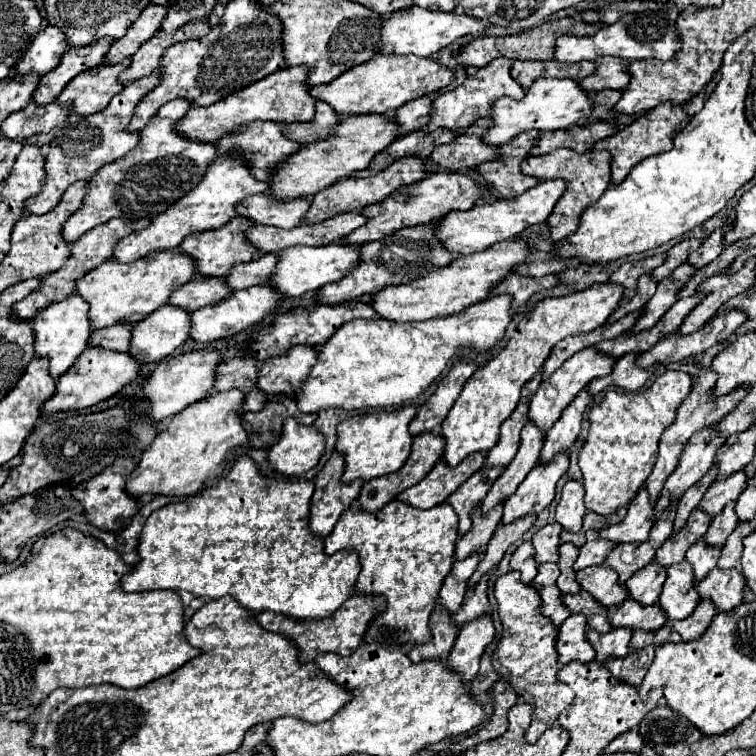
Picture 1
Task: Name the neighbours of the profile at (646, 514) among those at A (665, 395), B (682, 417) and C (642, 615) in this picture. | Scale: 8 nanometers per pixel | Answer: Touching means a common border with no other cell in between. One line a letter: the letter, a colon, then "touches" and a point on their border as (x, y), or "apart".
A: touches (636, 495)
B: touches (648, 495)
C: apart

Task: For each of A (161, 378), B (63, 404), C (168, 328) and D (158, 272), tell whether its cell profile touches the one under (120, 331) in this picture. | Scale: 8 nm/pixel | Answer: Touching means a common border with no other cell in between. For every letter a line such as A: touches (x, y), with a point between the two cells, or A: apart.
A: apart
B: touches (108, 348)
C: touches (131, 337)
D: touches (115, 323)

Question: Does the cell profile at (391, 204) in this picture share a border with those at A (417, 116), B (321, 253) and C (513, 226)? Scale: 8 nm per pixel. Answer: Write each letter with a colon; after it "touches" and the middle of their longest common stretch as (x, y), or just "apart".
A: apart
B: touches (352, 242)
C: touches (458, 210)

